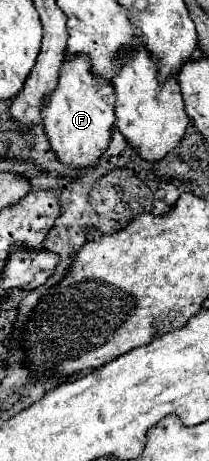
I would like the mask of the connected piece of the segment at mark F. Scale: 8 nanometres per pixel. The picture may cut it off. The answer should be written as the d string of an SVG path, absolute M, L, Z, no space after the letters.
M65 57L57 93L49 97L49 105L45 105L45 113L41 115L51 151L71 169L95 169L109 147L111 129L115 125L113 85L89 75L87 65L89 61L85 61L85 57Z

